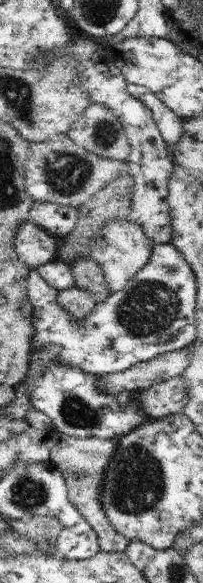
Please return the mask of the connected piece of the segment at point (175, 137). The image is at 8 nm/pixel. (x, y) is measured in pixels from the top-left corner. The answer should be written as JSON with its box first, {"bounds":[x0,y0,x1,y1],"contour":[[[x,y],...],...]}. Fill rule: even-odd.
{"bounds":[127,84,184,153],"contour":[[[128,84],[127,89],[133,97],[142,101],[144,107],[152,111],[153,119],[167,142],[167,149],[173,153],[182,134],[184,119],[169,109],[148,87]]]}

